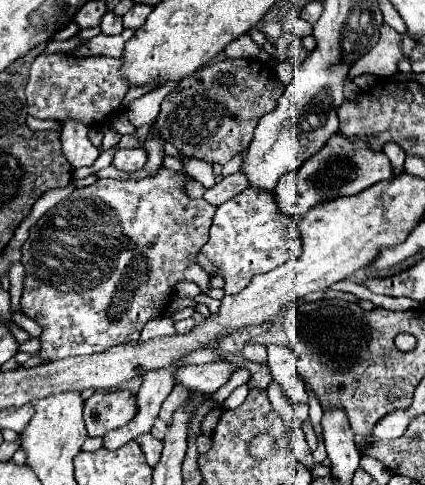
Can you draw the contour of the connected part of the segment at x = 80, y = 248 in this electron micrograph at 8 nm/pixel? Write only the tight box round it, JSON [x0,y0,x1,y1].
[21,168,215,362]

